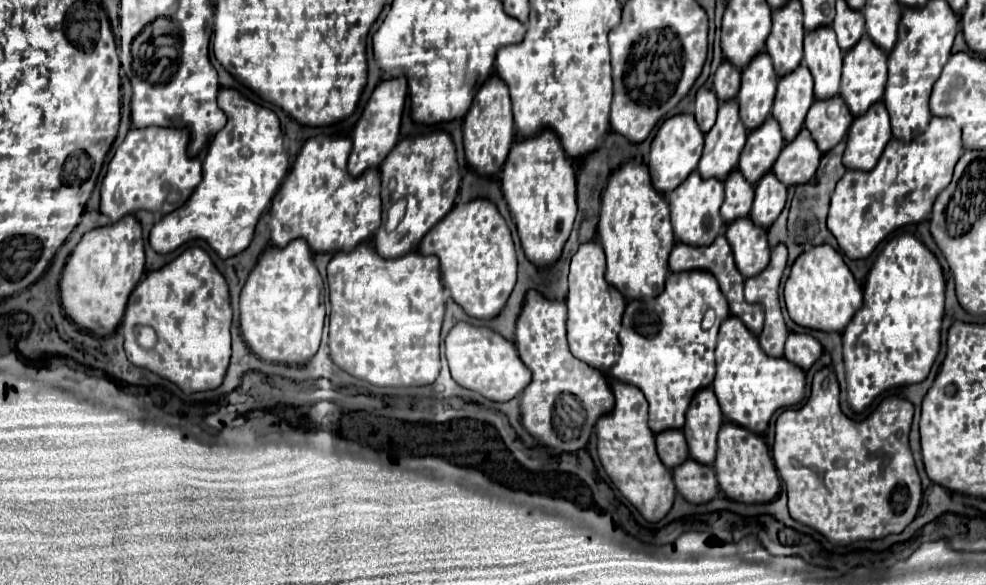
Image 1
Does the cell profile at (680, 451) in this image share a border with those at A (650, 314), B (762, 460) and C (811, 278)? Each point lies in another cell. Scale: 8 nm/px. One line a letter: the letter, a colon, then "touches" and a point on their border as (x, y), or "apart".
A: touches (668, 428)
B: apart
C: apart

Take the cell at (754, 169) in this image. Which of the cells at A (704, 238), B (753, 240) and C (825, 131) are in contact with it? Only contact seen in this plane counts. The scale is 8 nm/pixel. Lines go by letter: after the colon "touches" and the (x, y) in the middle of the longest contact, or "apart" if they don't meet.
A: apart
B: apart
C: apart

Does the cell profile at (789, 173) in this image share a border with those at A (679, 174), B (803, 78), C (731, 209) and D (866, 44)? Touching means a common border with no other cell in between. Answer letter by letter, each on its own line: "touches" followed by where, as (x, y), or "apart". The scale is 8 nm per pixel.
A: apart
B: touches (795, 136)
C: apart
D: apart

